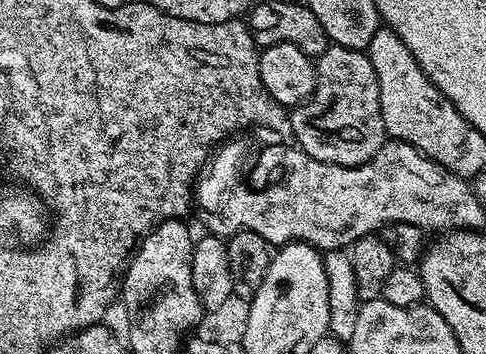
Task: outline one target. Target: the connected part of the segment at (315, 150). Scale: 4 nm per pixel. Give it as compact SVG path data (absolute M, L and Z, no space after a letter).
M331 44L325 54L315 60L315 74L316 84L311 96L290 113L294 143L321 162L340 164L346 168L355 168L359 164L369 162L389 139L385 122L381 118L381 94L373 62L367 57L366 51L358 52Z

